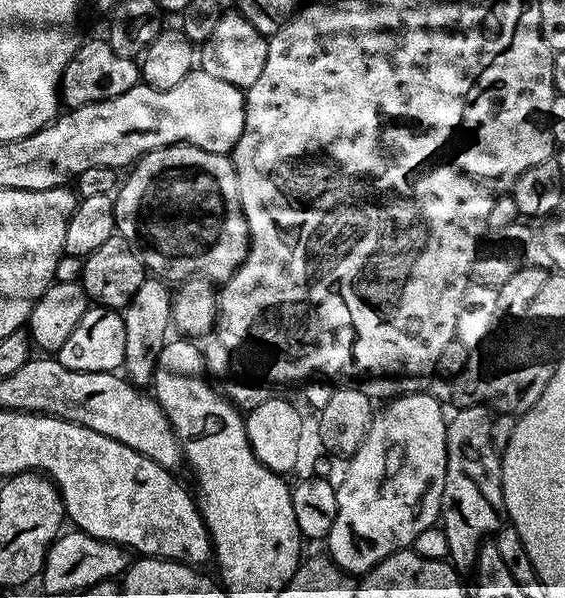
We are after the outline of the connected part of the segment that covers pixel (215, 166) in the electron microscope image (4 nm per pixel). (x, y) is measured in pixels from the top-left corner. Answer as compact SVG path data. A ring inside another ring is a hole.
M178 144L145 154L129 172L126 178L124 175L113 200L116 233L141 255L146 271L165 280L200 276L214 284L224 284L240 268L249 251L249 229L239 204L237 173L232 161L224 154Z

